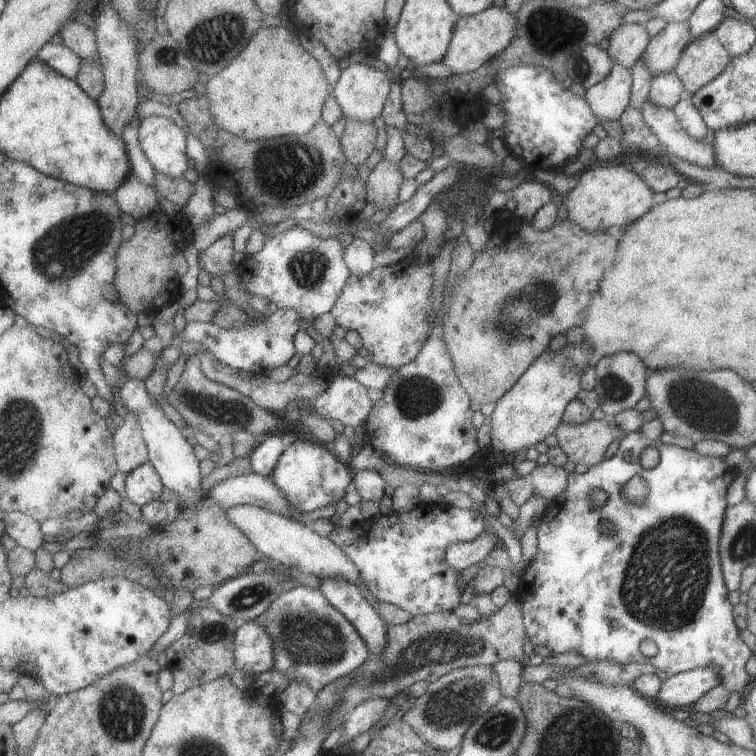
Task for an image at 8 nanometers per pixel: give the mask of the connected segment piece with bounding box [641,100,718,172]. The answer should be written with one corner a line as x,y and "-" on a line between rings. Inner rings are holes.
646,100
642,104
642,116
648,126
658,137
660,146
670,152
670,156
678,156
690,164
697,164
702,168
717,168
716,150
714,150
714,137
709,134
704,140
694,140
682,126
674,114
673,109
660,108

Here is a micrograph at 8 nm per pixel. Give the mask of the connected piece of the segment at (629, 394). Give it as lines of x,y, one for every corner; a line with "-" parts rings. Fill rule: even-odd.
620,351
602,357
594,365
597,374
594,389
600,396
600,408
606,418
611,419
624,410
634,409
641,397
644,397
649,372
646,364
634,352

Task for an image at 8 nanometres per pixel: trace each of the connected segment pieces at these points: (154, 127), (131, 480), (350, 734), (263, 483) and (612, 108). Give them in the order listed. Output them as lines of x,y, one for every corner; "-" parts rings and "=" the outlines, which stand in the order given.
146,117
141,124
141,141
159,172
172,178
183,178
188,172
188,134
172,117
=
146,463
127,476
126,497
143,507
149,502
160,501
166,486
154,463
=
374,698
374,700
366,700
366,702
358,704
358,708
347,716
339,743
348,744
348,742
356,740
362,733
380,726
382,718
390,706
390,701
386,698
=
256,472
224,480
222,484
216,484
208,496
218,501
227,511
234,506
252,504
294,518
298,522
303,513
302,508
290,504
288,494
282,492
273,476
=
615,62
612,72
604,80
587,89
584,100
588,102
599,123
604,120
619,120
630,105
632,86
630,69

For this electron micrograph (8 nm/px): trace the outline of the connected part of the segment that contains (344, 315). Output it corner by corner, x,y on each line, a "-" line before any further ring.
410,250
409,258
401,259
387,267
374,267
368,276
352,275
332,312
340,327
358,331
362,337
363,347
372,354
374,363
394,370
412,363
421,354
422,346
426,344
431,332
427,316
434,310
431,309
430,296
435,271
432,264
414,264
413,252
414,250

